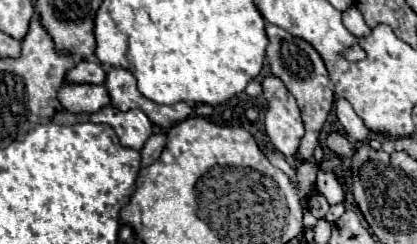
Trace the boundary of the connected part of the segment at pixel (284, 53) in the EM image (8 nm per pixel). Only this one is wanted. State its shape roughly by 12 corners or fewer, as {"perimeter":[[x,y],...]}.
{"perimeter":[[266,24],[272,76],[296,98],[310,160],[332,106],[328,70],[306,40]]}

